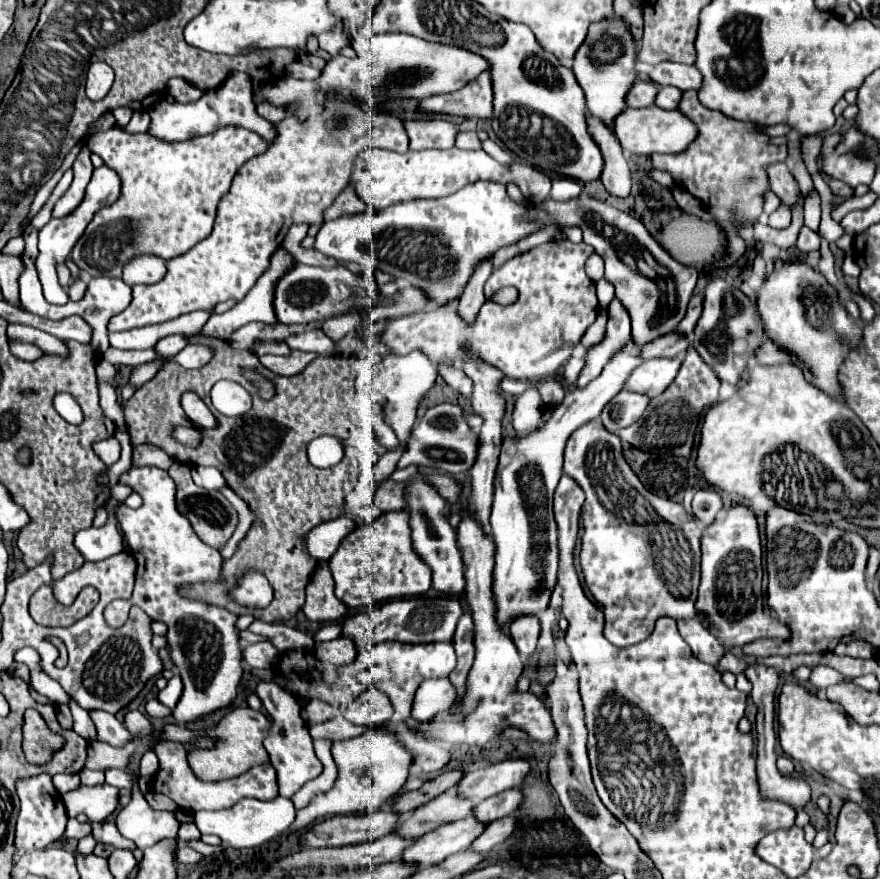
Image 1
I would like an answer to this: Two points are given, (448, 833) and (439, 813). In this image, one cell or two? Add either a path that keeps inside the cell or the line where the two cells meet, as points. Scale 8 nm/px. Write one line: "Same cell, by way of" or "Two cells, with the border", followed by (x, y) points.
Two cells, with the border (416, 839), (435, 831), (443, 826), (443, 824), (450, 824), (473, 815)

